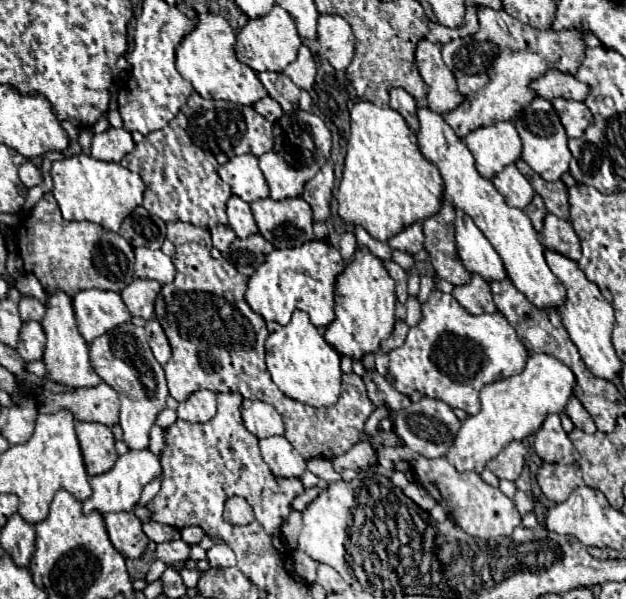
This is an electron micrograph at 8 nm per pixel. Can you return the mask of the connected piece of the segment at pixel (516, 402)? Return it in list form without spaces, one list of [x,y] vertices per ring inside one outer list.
[[[532,354],[522,374],[498,380],[482,388],[480,392],[482,410],[480,414],[468,416],[462,422],[462,428],[450,452],[445,455],[446,460],[458,472],[472,470],[480,474],[484,470],[484,464],[492,460],[506,444],[534,434],[548,414],[560,414],[566,408],[570,396],[574,394],[574,388],[576,388],[576,376],[568,366],[564,366],[558,358],[550,354]]]

